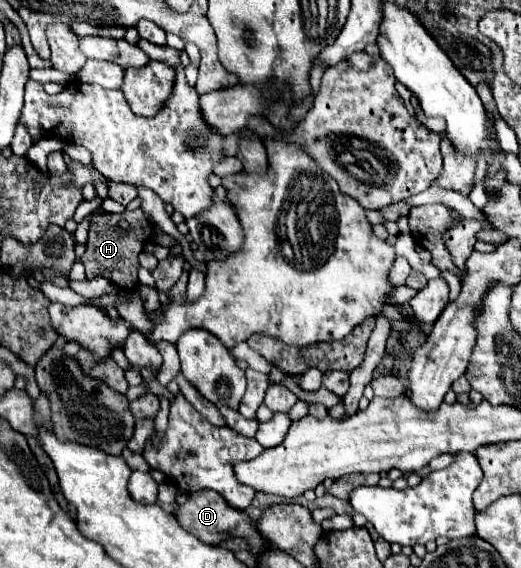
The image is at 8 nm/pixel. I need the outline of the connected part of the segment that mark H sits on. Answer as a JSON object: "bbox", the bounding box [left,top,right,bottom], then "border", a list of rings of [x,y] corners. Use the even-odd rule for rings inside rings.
{"bbox":[81,210,153,290],"border":[[[141,210],[135,212],[123,212],[123,214],[91,214],[91,226],[89,226],[89,238],[87,238],[87,248],[85,254],[81,258],[87,278],[93,276],[105,276],[107,280],[111,280],[117,288],[121,290],[133,290],[137,286],[137,270],[139,270],[139,262],[137,256],[143,250],[143,244],[147,238],[153,236],[153,228],[151,224],[145,220]],[[119,220],[127,220],[129,222],[129,230],[123,230],[119,226]]]}

